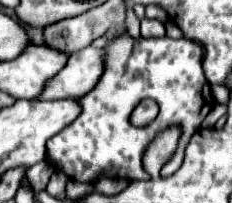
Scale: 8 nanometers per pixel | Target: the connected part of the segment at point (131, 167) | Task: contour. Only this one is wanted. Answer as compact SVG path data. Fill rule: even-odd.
M119 34L115 38L109 38L107 46L105 46L105 62L103 62L103 74L99 78L99 82L95 84L95 90L89 90L85 96L79 98L79 106L81 106L81 114L79 118L75 118L67 128L63 128L59 134L55 134L49 142L47 142L47 160L51 162L51 166L63 170L63 174L67 174L67 178L77 180L77 182L97 182L99 174L103 176L105 172L111 174L107 178L123 178L123 180L147 180L149 174L143 168L143 152L147 150L147 146L155 140L155 136L171 126L179 126L181 128L181 138L177 144L175 154L169 158L169 162L165 162L165 166L161 168L161 176L171 176L175 170L179 170L181 162L183 162L183 150L191 138L191 134L195 134L201 126L201 122L205 120L205 116L211 112L213 106L213 96L211 96L211 88L209 82L203 78L203 68L201 68L201 48L197 42L193 40L173 40L169 36L163 38L133 38L129 34ZM145 98L153 98L159 104L159 114L157 118L143 128L137 128L131 124L129 116L133 112L133 108L145 100Z

